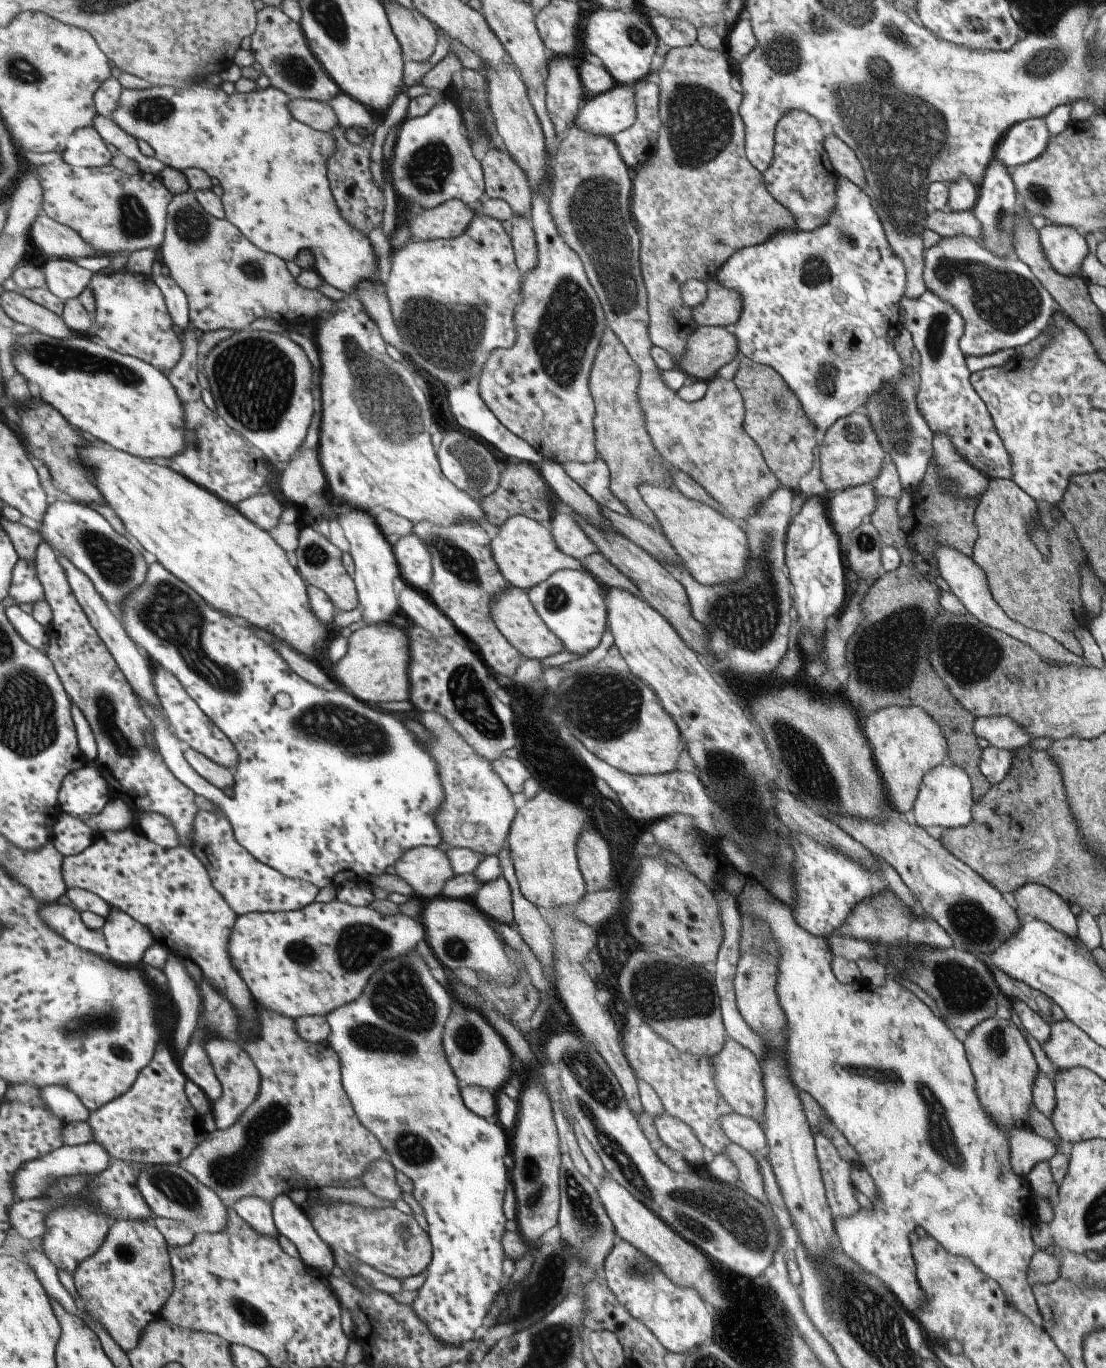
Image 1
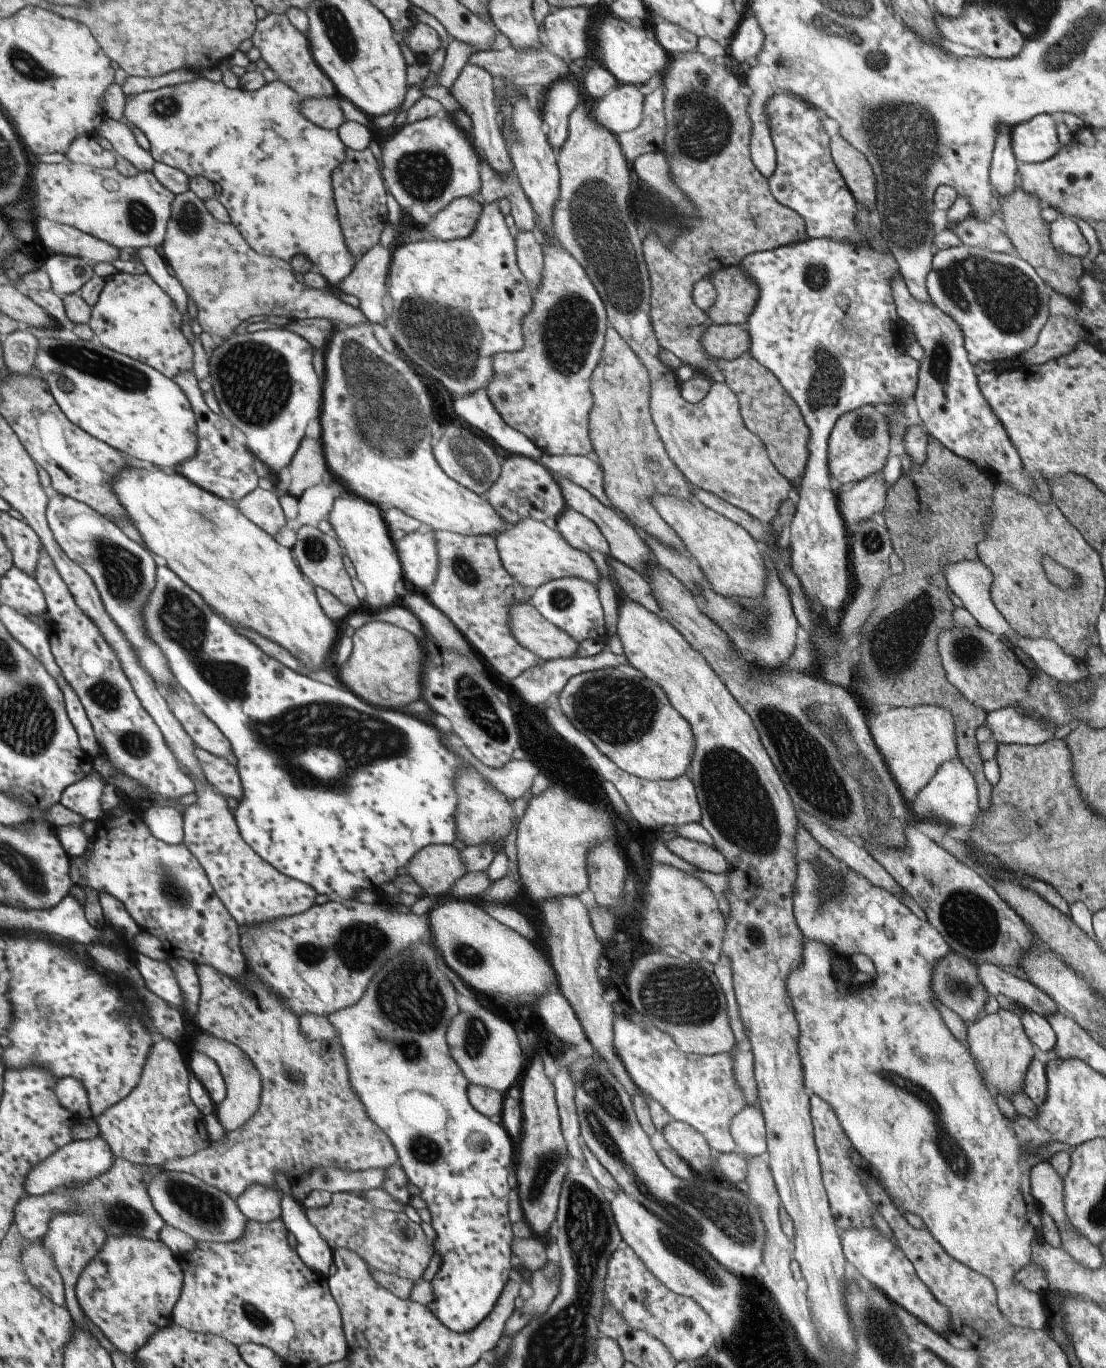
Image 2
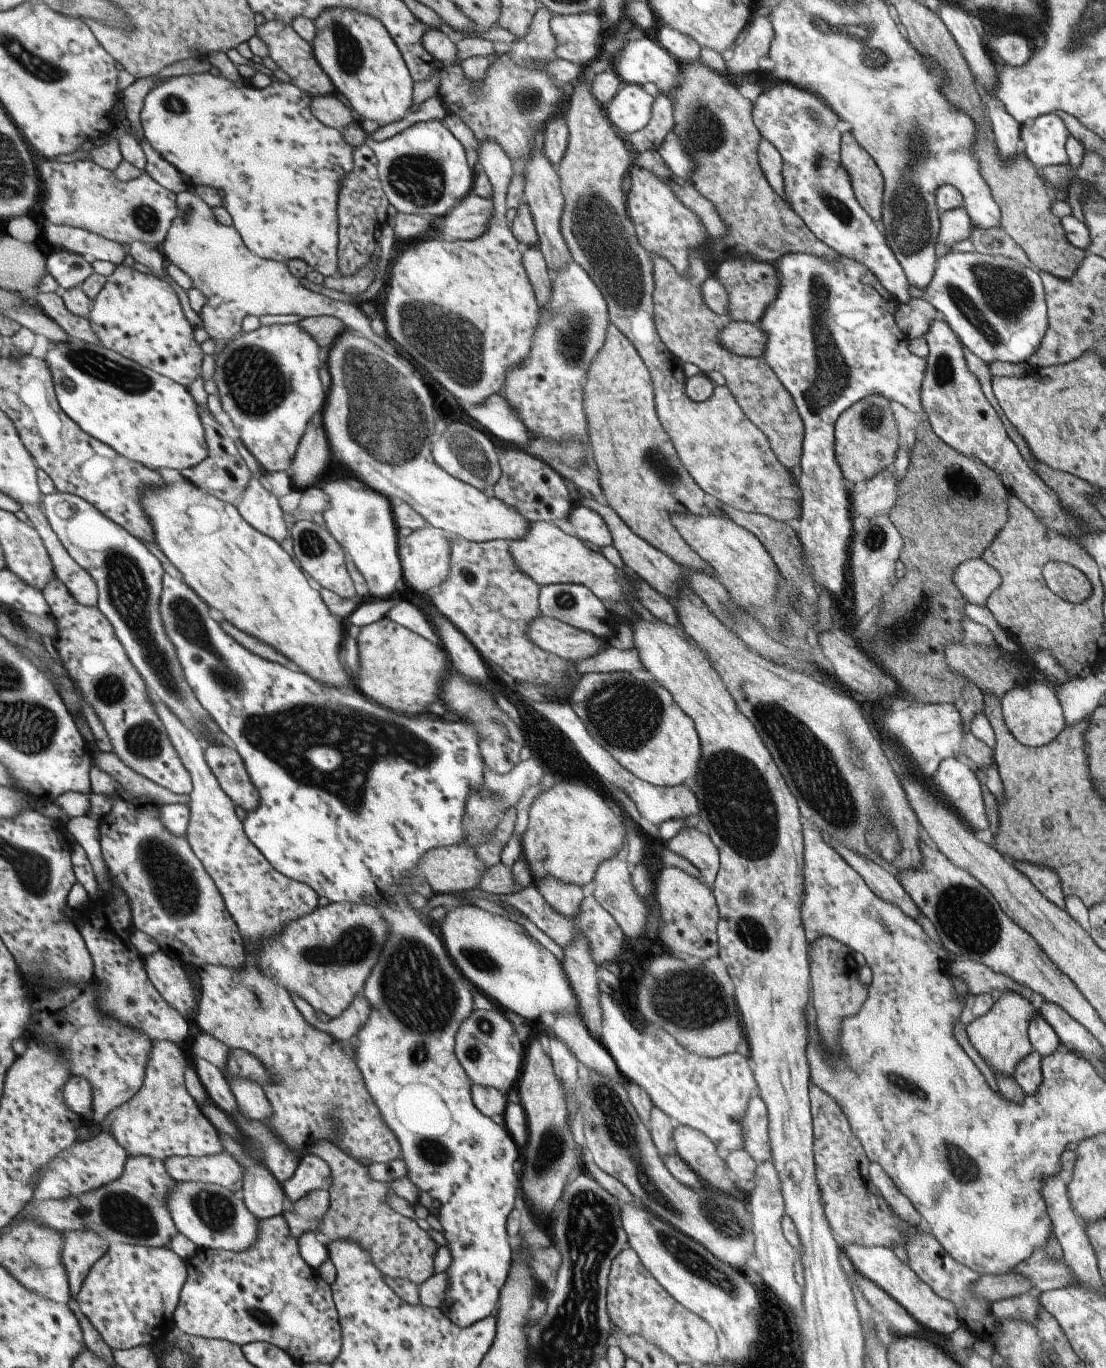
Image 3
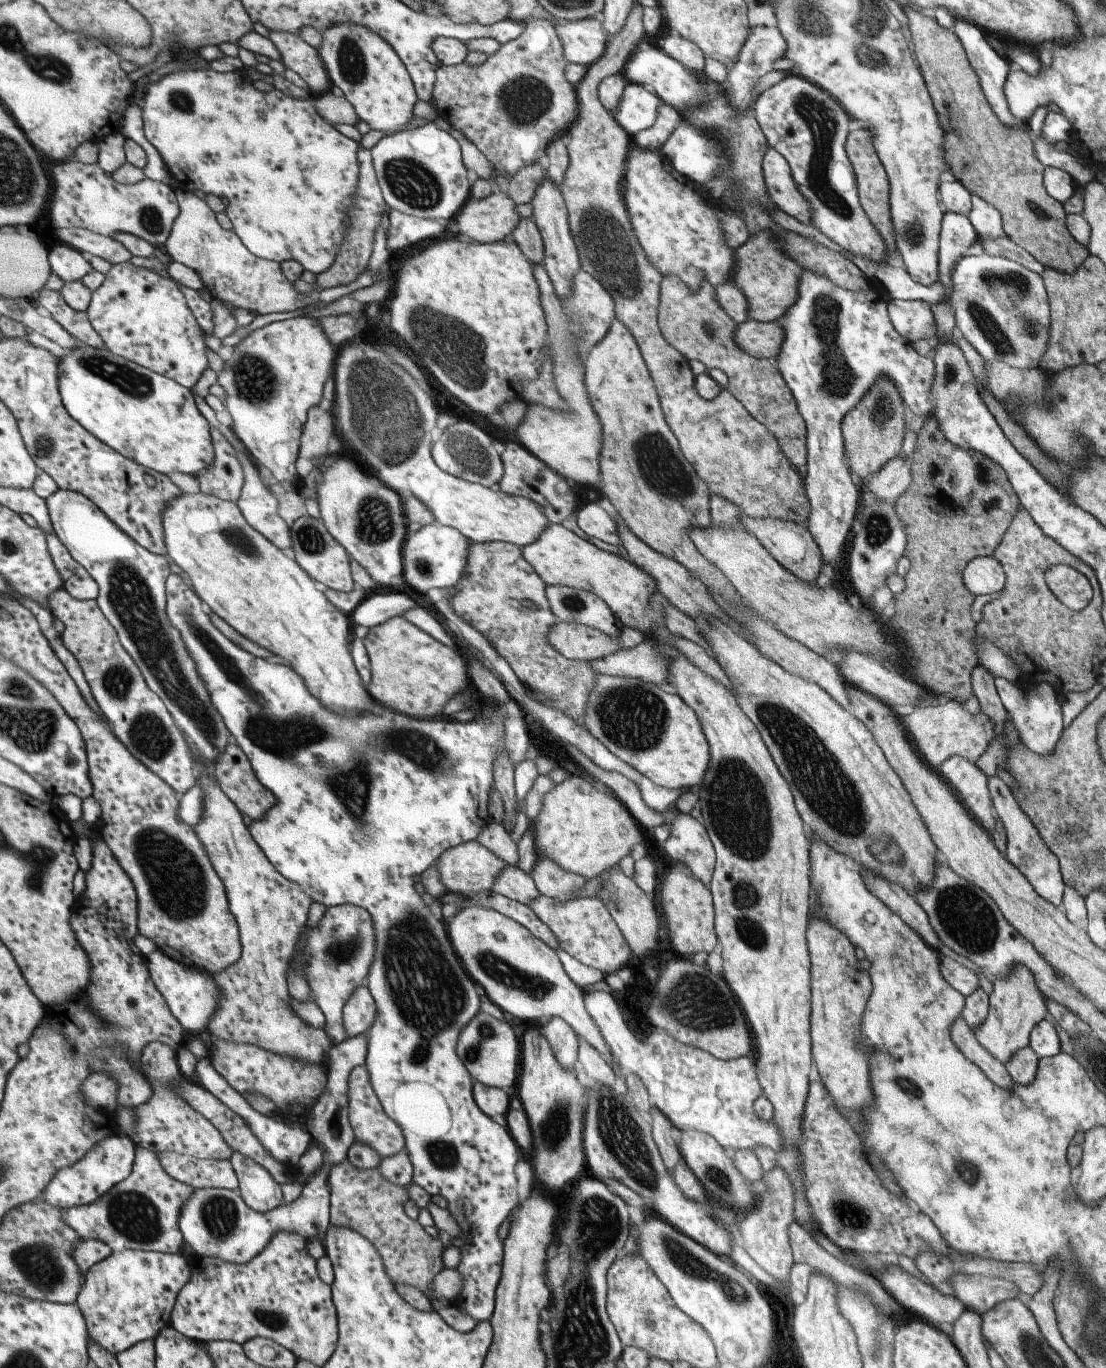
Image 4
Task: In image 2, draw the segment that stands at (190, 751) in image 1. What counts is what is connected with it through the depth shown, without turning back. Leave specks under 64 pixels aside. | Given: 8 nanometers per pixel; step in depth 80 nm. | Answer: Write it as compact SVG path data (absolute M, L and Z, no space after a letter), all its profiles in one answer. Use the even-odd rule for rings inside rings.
M198 748L198 757L207 778L217 790L237 801L244 799L246 790L234 757L220 757L202 748Z

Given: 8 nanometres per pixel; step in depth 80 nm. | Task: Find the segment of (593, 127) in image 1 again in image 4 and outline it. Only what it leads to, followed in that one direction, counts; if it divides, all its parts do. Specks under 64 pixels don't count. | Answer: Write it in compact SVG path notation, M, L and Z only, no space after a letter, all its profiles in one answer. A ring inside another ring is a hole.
M627 82L612 117L631 138L655 122L661 104L663 102L656 94L651 94L642 85Z

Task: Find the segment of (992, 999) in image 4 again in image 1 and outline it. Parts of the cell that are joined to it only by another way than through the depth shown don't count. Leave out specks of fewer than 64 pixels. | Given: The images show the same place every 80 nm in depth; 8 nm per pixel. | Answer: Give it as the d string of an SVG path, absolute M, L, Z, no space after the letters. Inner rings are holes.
M989 1017L968 1030L963 1046L974 1078L976 1095L986 1113L1006 1135L1006 1129L1011 1124L1027 1127L1026 1112L1032 1105L1030 1088L1037 1067L1019 1028L1011 1019Z

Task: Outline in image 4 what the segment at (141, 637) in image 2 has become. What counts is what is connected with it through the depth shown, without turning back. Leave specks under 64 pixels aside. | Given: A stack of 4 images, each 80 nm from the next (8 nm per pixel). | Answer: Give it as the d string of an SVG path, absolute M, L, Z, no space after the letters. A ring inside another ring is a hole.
M59 488L46 498L46 503L57 536L71 551L73 558L82 564L98 582L100 593L96 599L105 616L108 616L119 633L120 641L128 649L133 660L136 660L137 666L143 671L145 680L148 680L153 692L163 698L163 703L172 713L177 726L194 745L196 754L200 757L199 764L211 766L214 772L218 757L226 751L233 741L233 736L225 724L223 715L212 701L210 690L200 675L198 662L191 656L181 631L169 618L167 582L171 574L170 556L158 555L143 548L136 540L133 540L133 537L121 530L95 502L80 492Z

